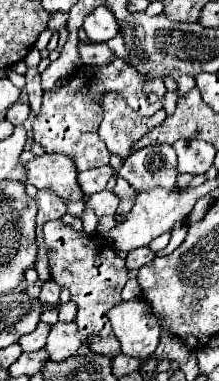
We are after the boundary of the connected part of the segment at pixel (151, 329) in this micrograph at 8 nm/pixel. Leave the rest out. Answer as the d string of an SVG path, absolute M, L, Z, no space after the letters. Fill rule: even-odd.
M145 299L121 301L107 313L113 333L121 343L121 353L149 359L159 345L159 323Z

